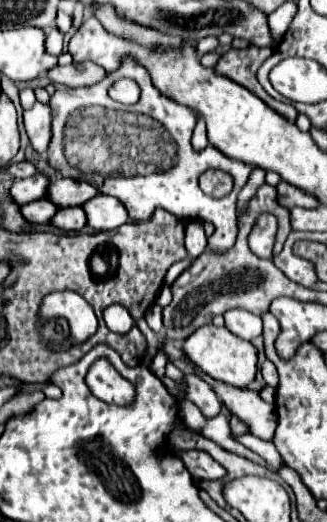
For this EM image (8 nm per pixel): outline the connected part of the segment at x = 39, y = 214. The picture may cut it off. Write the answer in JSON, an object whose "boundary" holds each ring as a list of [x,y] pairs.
{"boundary":[[[45,198],[23,206],[23,214],[27,214],[27,218],[31,218],[31,222],[35,222],[35,224],[49,222],[57,210],[59,210],[59,206],[55,206],[51,200],[45,200]]]}

